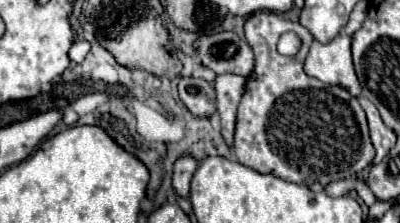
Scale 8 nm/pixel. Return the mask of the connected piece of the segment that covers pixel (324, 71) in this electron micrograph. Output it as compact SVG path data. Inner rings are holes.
M337 35L331 43L325 45L313 41L305 59L305 73L323 83L345 87L353 97L361 93L361 85L353 71L349 35Z

